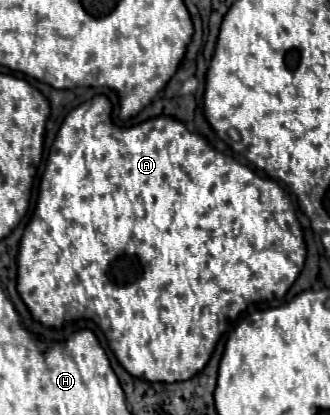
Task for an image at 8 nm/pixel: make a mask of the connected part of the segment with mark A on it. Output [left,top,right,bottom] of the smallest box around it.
[18,94,306,382]

